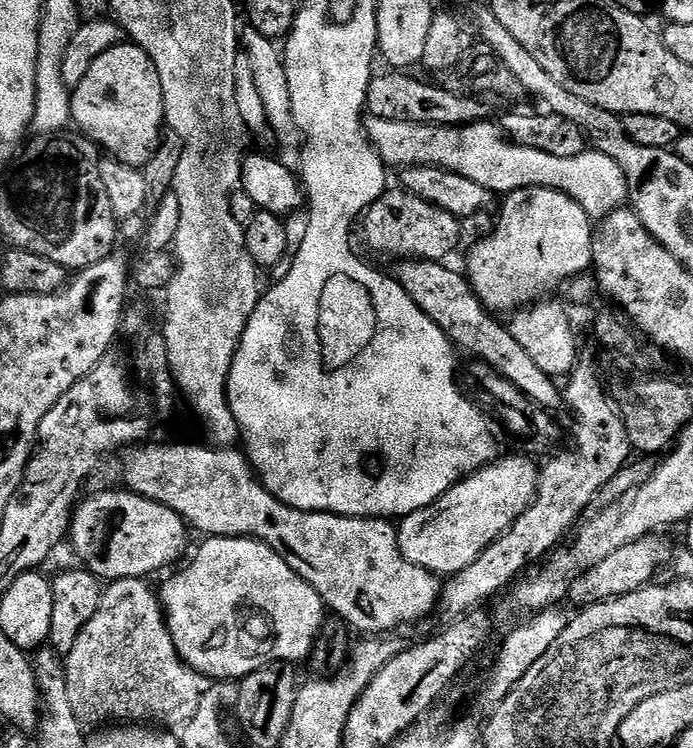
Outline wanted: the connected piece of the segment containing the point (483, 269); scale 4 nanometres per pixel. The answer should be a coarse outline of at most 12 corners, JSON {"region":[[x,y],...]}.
{"region":[[566,194],[503,197],[466,275],[493,314],[592,268],[593,221]]}

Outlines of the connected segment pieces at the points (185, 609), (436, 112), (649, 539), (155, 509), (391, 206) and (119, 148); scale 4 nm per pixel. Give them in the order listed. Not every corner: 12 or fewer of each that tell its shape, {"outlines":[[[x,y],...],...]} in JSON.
{"outlines":[[[214,536],[159,589],[209,681],[311,657],[324,599],[270,546]],[[373,75],[367,111],[383,120],[454,128],[489,119],[483,99]],[[660,534],[614,550],[572,582],[576,606],[653,583],[673,559]],[[137,492],[81,499],[70,544],[101,581],[185,559],[189,525]],[[413,192],[363,217],[369,250],[447,261],[461,221]],[[137,44],[106,50],[71,89],[72,124],[144,166],[164,95]]]}

